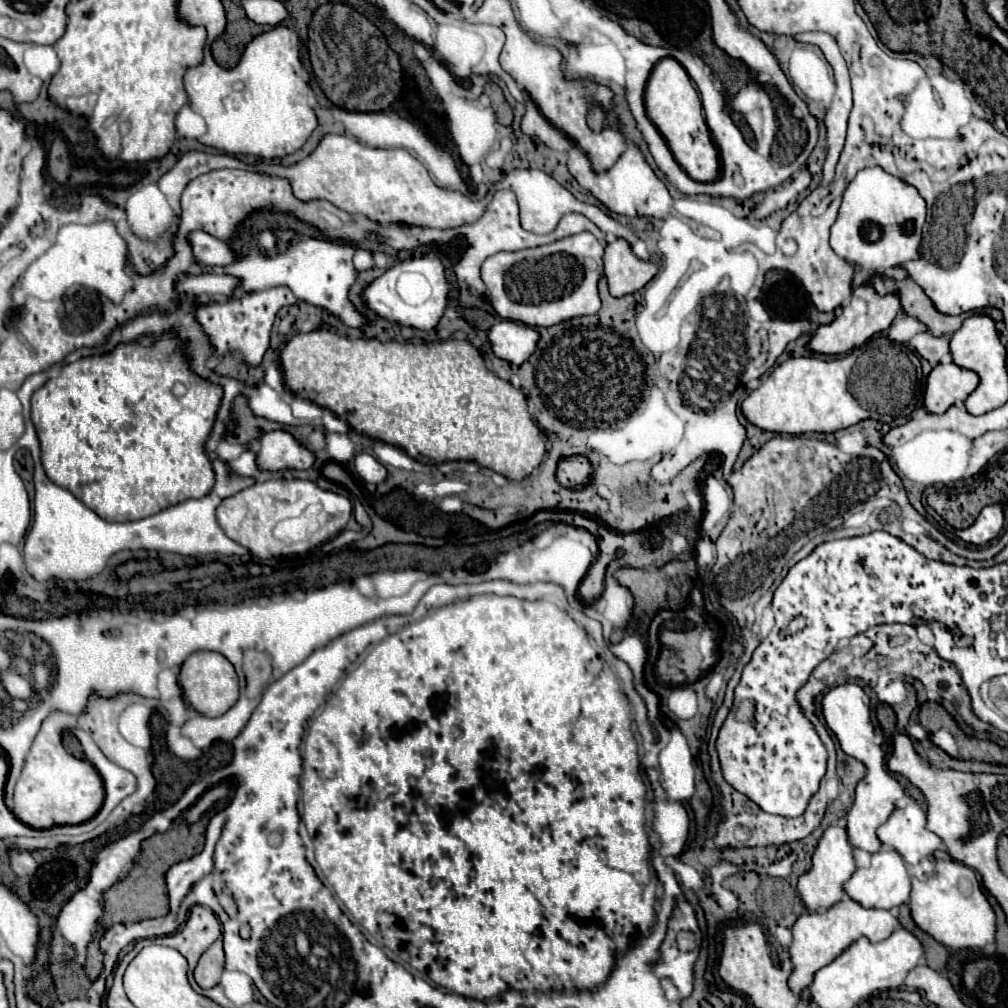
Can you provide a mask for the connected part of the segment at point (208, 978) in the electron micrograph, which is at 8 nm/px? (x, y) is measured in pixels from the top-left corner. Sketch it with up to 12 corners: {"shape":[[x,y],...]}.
{"shape":[[222,939],[198,959],[194,979],[202,989],[218,985],[224,971]]}

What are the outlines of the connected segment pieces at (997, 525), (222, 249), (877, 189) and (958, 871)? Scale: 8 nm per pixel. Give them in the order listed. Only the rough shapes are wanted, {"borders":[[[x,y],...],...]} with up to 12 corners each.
{"borders":[[[988,505],[956,535],[972,545],[992,541],[1004,525],[1002,505]],[[204,231],[190,233],[194,257],[206,267],[226,267],[236,253]],[[856,173],[830,245],[864,271],[918,257],[926,203]],[[936,861],[912,879],[914,923],[950,949],[994,943],[996,915],[972,869]]]}

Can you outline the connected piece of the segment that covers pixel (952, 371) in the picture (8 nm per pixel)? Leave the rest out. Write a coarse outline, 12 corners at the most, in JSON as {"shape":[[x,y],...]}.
{"shape":[[936,365],[924,389],[928,413],[942,415],[978,387],[978,375]]}

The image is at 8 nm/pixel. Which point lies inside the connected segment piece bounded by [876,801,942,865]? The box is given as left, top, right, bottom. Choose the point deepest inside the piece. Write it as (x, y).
(905, 831)

